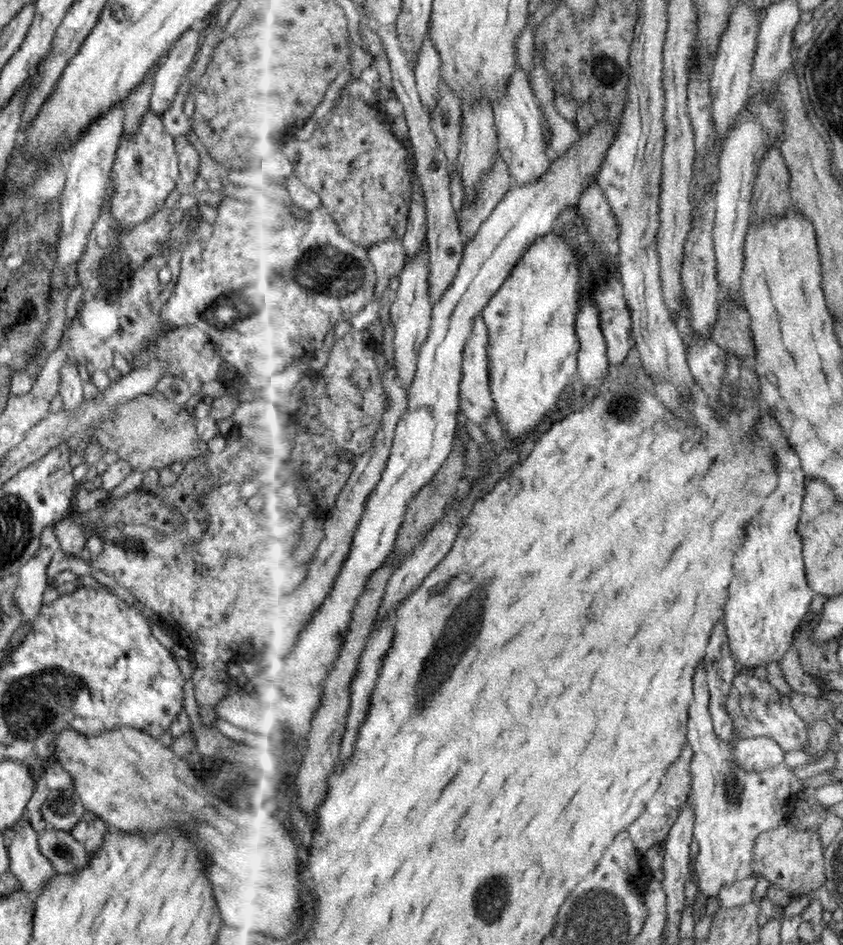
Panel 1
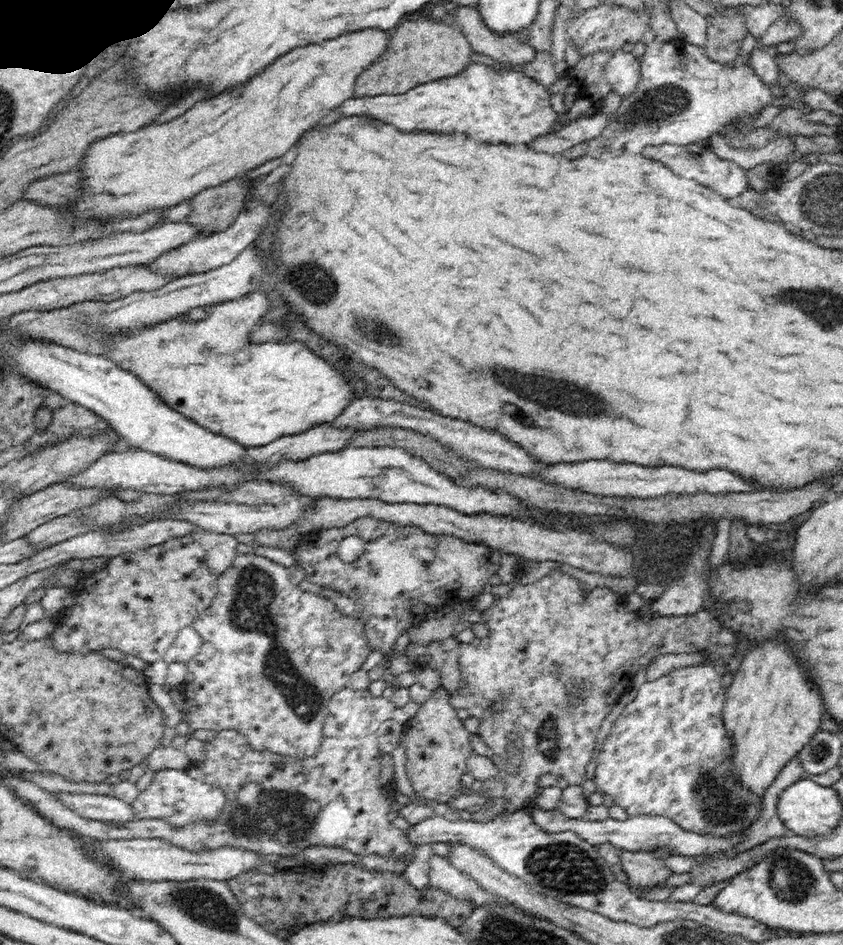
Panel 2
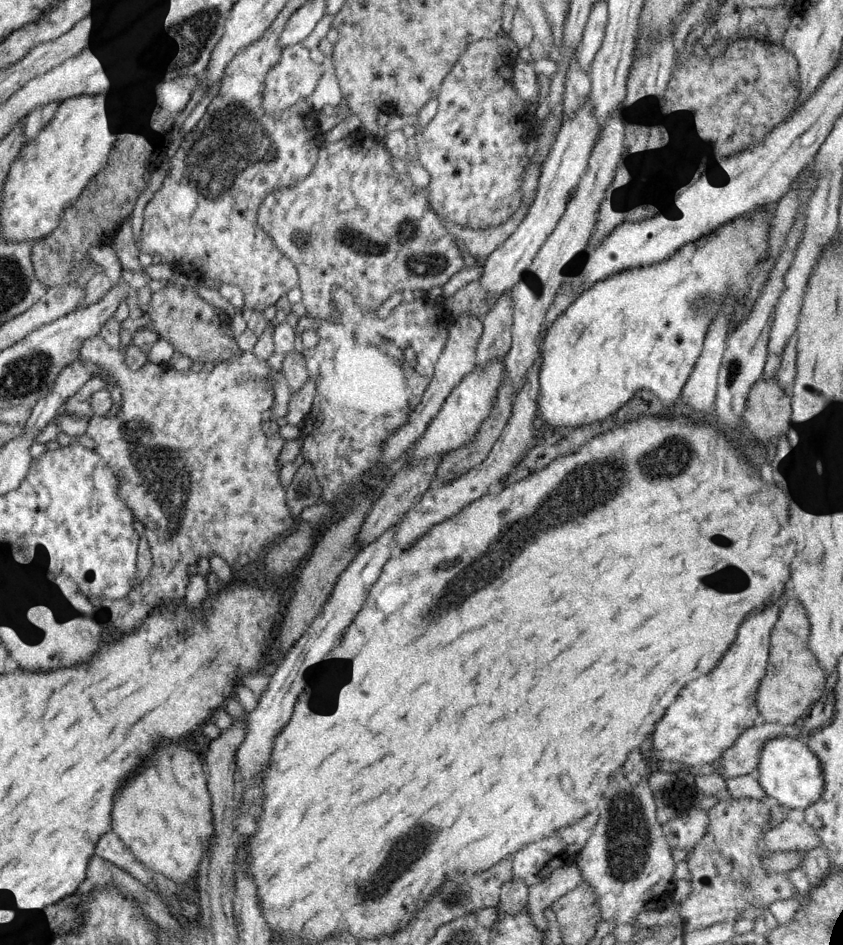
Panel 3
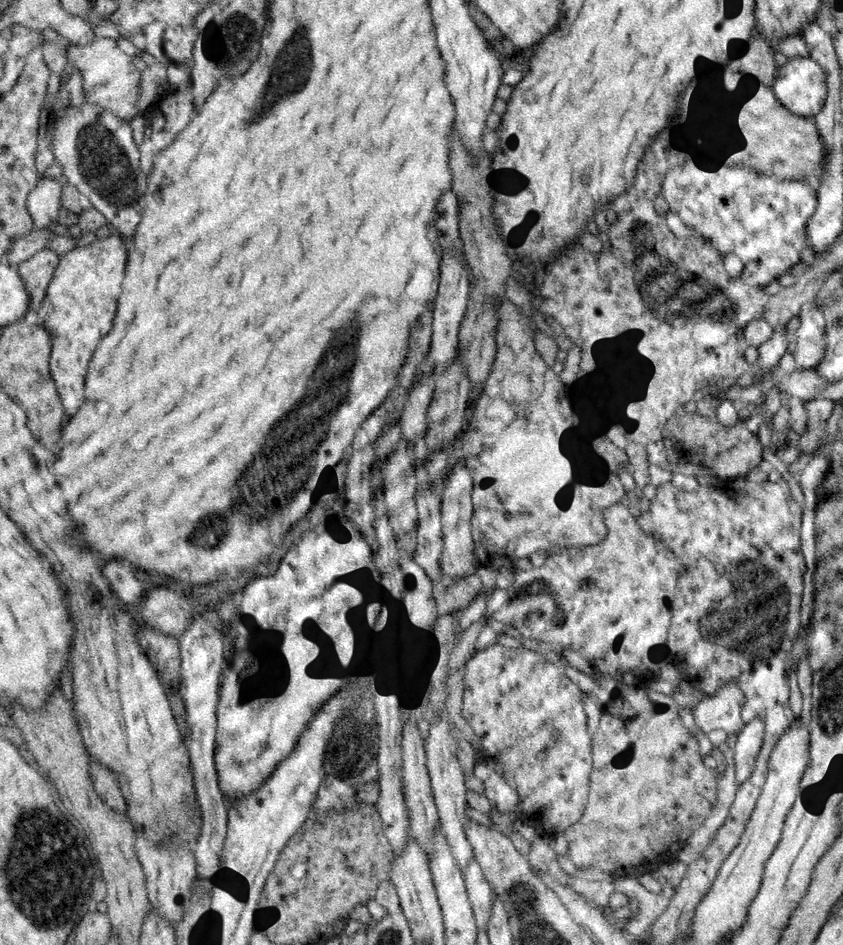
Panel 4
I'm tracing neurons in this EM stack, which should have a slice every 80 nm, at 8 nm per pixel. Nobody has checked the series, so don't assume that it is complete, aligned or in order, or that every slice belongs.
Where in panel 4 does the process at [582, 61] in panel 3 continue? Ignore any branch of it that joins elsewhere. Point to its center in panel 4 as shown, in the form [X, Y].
[480, 892]

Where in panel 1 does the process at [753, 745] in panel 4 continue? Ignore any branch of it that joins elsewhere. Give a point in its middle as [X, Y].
[166, 78]

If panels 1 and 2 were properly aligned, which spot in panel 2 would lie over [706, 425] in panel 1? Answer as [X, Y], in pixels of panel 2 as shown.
[320, 203]

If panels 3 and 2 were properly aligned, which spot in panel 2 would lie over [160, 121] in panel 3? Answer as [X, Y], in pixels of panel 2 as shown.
[278, 883]

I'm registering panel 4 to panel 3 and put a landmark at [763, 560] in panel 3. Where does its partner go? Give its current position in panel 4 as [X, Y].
[96, 470]

